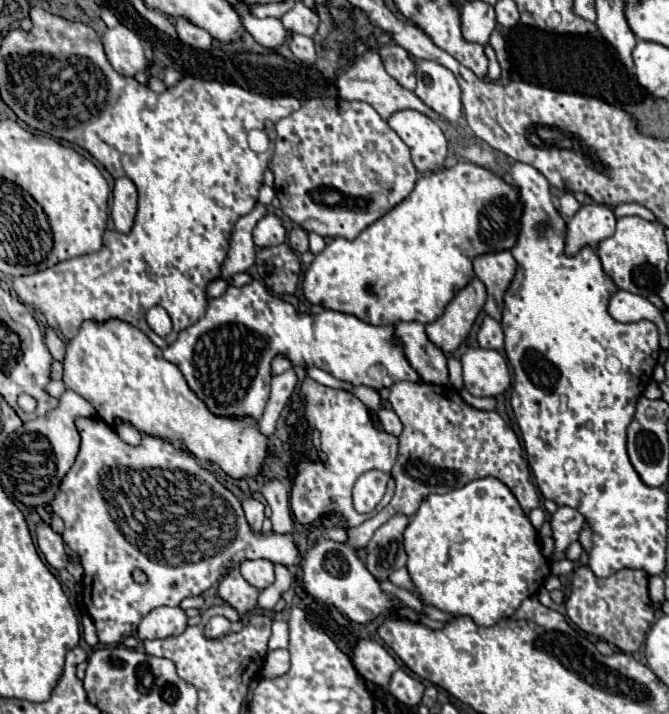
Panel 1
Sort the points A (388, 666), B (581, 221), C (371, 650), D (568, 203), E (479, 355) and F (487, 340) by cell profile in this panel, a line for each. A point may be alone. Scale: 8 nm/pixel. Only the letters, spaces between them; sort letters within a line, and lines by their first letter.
A C
B
D
E
F

